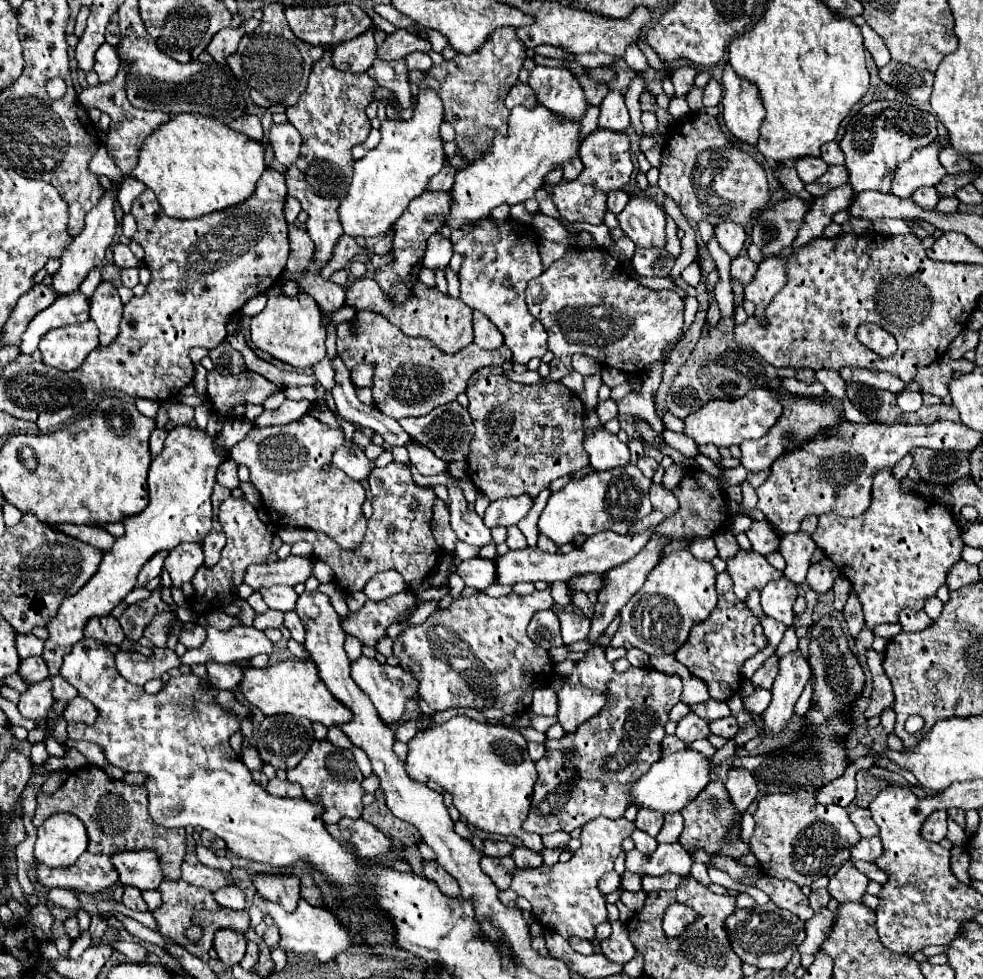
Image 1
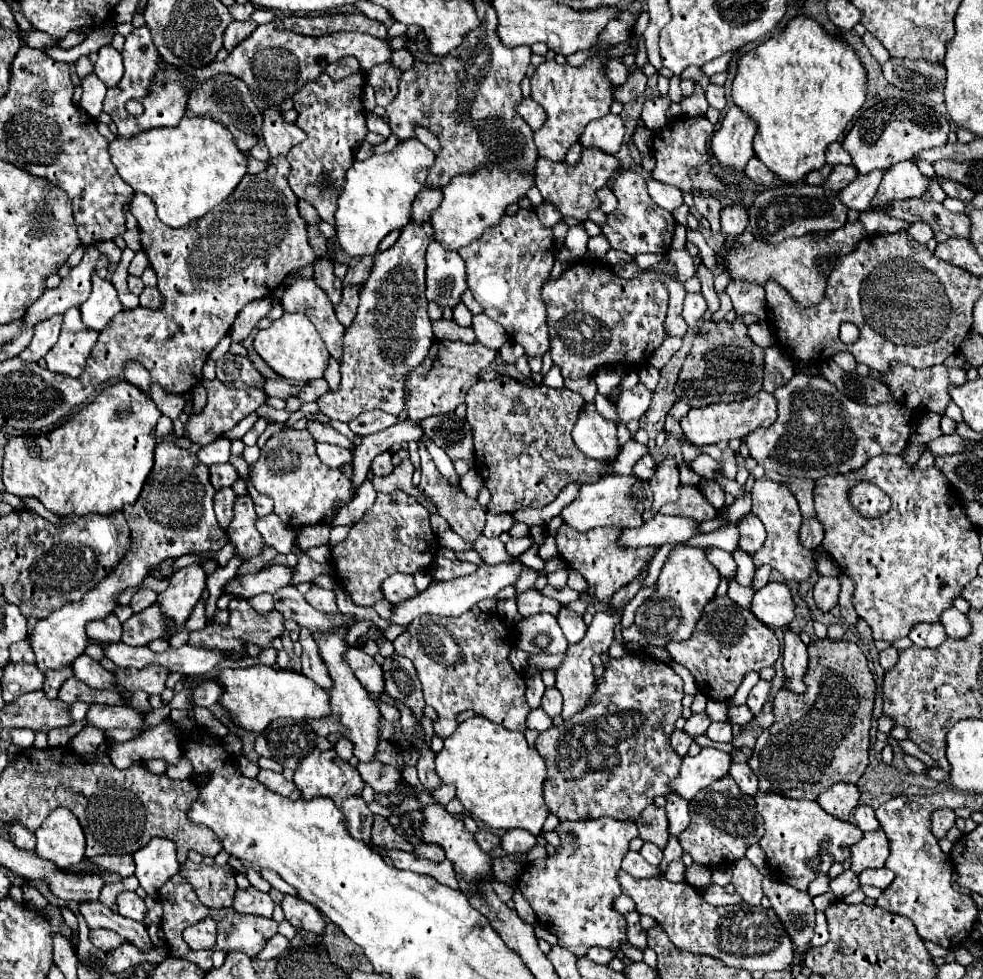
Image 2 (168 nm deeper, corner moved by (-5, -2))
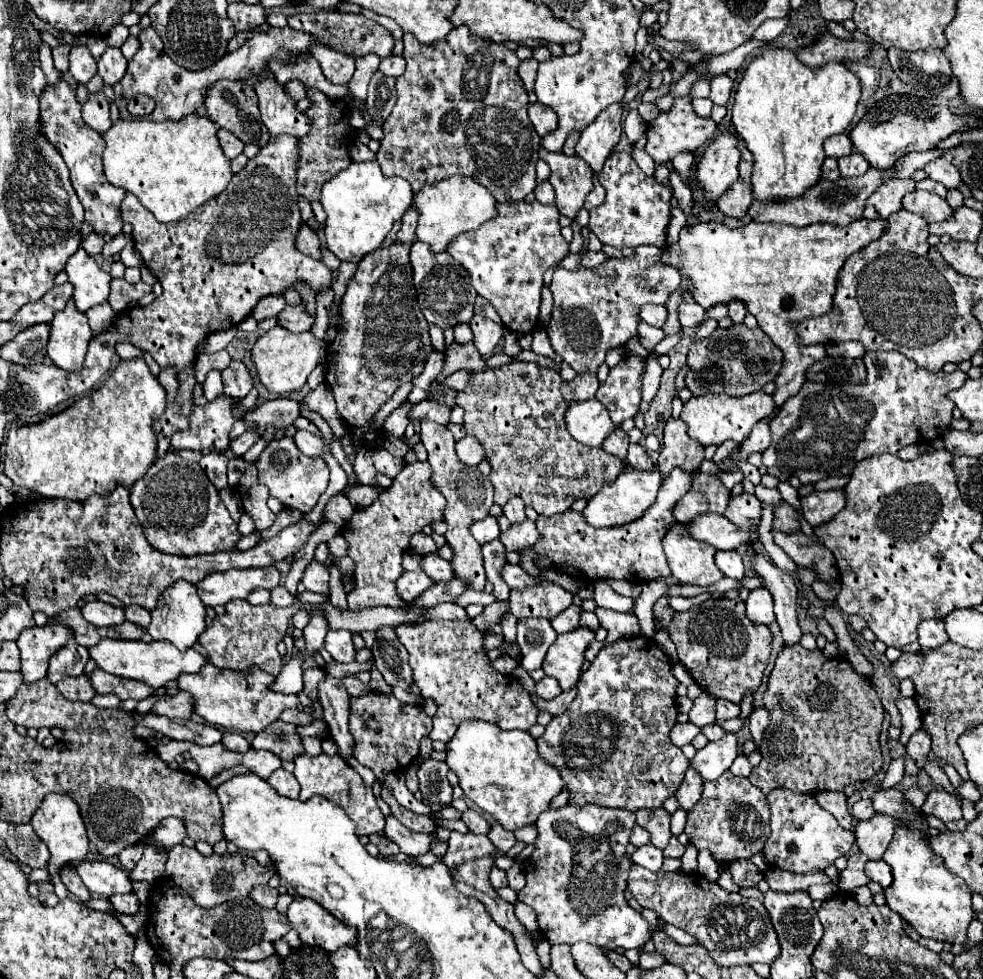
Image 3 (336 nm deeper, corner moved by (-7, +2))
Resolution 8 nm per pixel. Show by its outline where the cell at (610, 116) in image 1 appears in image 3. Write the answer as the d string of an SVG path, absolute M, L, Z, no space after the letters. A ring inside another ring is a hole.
M615 103L607 107L597 117L597 121L593 121L585 131L581 131L581 139L575 151L581 159L585 159L595 169L595 173L603 169L603 163L619 143L621 117L623 117L623 109L619 103Z

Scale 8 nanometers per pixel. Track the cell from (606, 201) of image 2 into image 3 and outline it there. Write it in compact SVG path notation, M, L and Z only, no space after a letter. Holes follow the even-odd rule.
M595 181L595 189L587 195L587 199L585 199L585 207L587 209L595 209L595 207L599 207L601 203L605 201L605 189L603 189L603 185L599 183L599 181Z

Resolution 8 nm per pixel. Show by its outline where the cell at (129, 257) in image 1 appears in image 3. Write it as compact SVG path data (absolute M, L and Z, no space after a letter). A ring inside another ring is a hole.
M91 233L85 241L81 241L81 247L89 253L89 255L97 255L103 251L103 245L105 245L105 239L97 233Z

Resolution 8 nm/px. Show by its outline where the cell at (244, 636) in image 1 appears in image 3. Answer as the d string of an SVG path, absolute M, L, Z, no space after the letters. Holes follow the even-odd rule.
M103 639L95 647L89 649L89 655L95 659L97 667L111 675L127 677L127 679L141 679L153 689L165 685L171 679L177 679L181 673L199 673L199 669L207 663L207 659L197 653L195 649L179 651L175 645L169 641L113 641L113 639Z

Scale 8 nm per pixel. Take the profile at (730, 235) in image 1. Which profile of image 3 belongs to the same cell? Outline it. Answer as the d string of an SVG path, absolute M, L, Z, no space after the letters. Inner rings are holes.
M737 179L719 199L717 199L717 207L723 215L727 217L745 217L747 209L751 205L753 197L751 197L751 185L745 183L743 179Z

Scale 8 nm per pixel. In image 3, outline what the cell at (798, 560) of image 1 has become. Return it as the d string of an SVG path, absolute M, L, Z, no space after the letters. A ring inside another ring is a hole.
M841 489L821 491L821 493L815 491L801 497L801 511L811 527L819 527L831 521L831 517L837 515L839 509L843 509L843 505L845 505L845 497Z

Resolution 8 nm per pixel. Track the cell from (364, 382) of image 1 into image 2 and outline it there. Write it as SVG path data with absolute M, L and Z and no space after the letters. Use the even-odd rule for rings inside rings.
M409 221L405 229L401 229L401 235L393 247L373 255L371 273L359 289L357 315L351 327L345 329L345 337L343 337L343 355L339 361L341 363L339 371L343 371L343 379L337 391L329 391L317 401L321 411L329 419L349 423L357 415L373 409L381 409L391 415L399 415L403 411L405 407L403 389L405 389L407 377L413 369L421 365L421 361L429 353L429 347L435 341L431 321L427 317L427 301L425 301L425 249L431 241L433 241L433 233L429 229L429 223L413 225L413 221Z

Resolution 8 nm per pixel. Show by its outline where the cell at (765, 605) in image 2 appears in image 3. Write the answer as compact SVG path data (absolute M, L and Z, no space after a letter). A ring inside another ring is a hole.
M755 589L747 597L747 617L751 617L753 623L771 625L775 621L775 613L771 609L771 593L767 589Z

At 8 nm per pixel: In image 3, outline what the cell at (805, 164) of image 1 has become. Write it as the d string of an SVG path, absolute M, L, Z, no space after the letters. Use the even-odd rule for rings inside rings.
M827 157L827 159L825 159L825 163L823 163L823 169L821 169L821 177L823 177L823 179L829 179L829 181L835 181L835 179L839 179L837 159L831 159L831 157Z

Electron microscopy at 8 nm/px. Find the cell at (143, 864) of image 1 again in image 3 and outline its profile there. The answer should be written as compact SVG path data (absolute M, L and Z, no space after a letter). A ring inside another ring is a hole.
M167 817L155 831L153 831L153 839L149 841L149 845L153 845L157 851L169 851L171 847L175 847L177 843L181 843L185 839L185 827L183 821L177 817Z

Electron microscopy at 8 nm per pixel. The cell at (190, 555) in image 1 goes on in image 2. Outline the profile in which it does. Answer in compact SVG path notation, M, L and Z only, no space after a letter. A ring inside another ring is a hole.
M189 565L173 573L169 579L169 587L159 593L157 605L161 613L173 621L175 627L185 625L189 619L193 607L201 599L201 593L205 591L205 571L201 565Z

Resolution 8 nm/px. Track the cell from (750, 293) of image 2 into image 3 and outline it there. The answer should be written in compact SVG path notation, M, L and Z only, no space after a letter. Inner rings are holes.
M731 301L729 317L733 319L733 323L743 323L745 315L747 315L747 305L743 305L743 301Z

